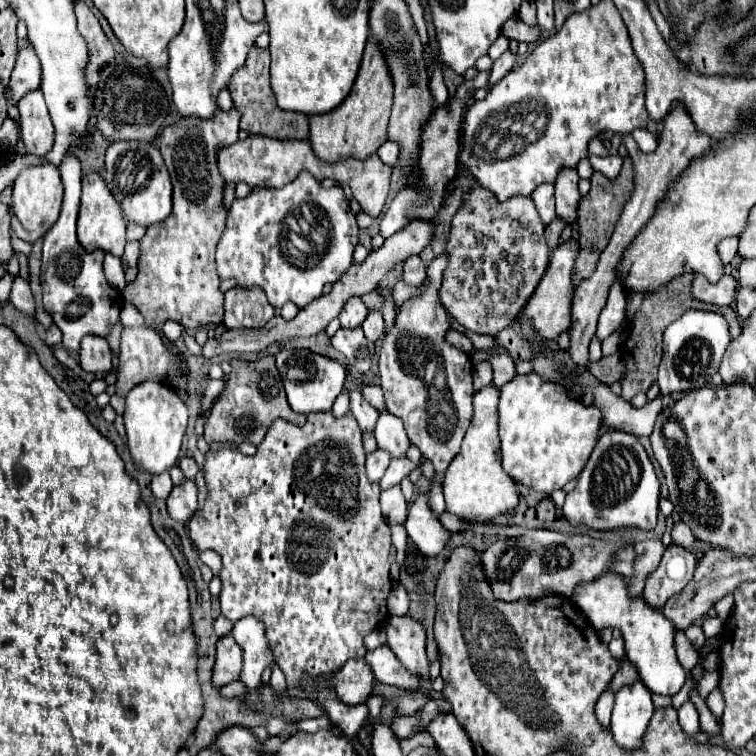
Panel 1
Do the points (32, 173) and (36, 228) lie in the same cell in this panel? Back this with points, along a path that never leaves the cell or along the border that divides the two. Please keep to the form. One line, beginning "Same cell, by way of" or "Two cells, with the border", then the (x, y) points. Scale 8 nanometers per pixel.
Same cell, by way of (30, 208)

